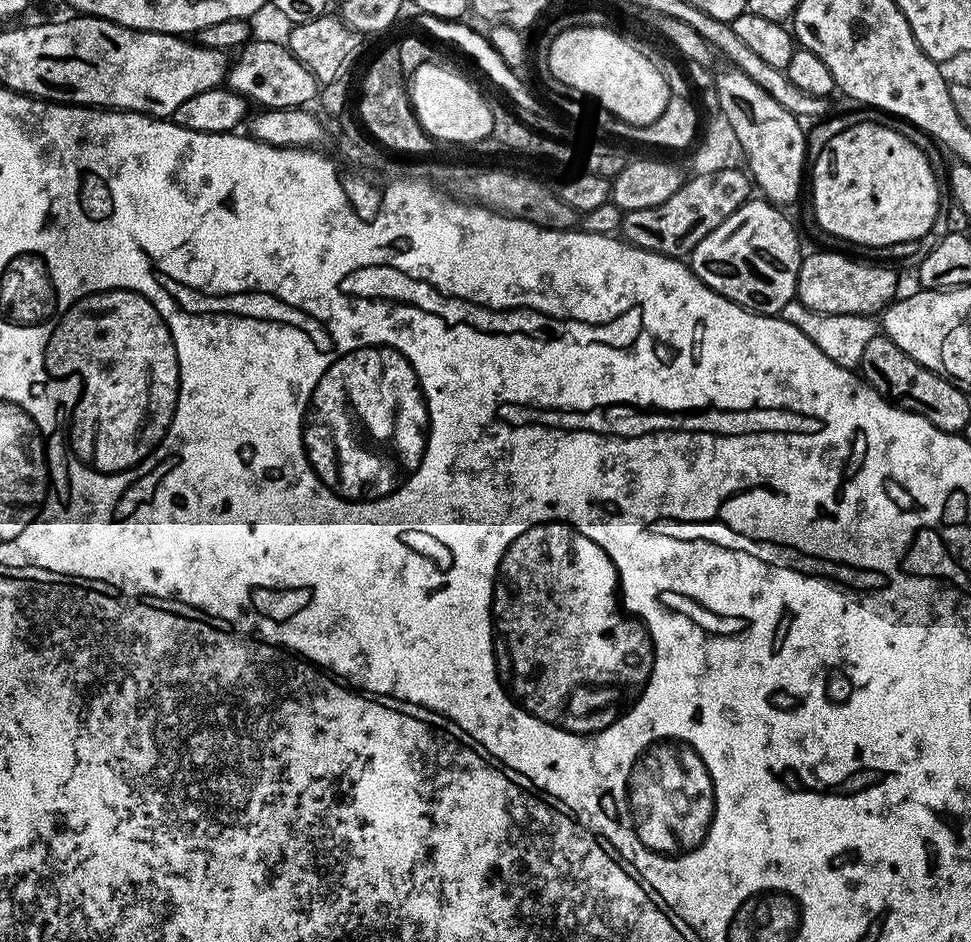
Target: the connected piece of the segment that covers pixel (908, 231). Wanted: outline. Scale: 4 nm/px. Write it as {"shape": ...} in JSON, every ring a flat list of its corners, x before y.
{"shape":[[864,120,861,124,849,123,842,134,832,138,811,165,810,184,811,180,812,212,821,230,840,240,849,240,852,246,879,250,891,244,922,238,930,232,942,205,942,188,936,185,939,184,938,177,917,141,907,140,902,133,872,120]]}

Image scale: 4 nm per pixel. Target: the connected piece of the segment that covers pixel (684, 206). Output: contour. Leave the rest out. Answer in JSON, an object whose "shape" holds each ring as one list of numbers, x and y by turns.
{"shape":[[725,166,714,173,695,174,691,177,692,180,685,179,680,188,674,190,674,194,670,194,670,198,666,198,664,204,646,210,623,213,619,235,627,243,642,250,650,250,673,258,691,257,698,242,702,242,702,238,706,238,706,234,710,234,710,230,718,230,718,226,722,226,722,222,726,222,726,218,730,218,730,214,734,214,734,210,741,208,753,195,753,181,750,179,749,173,743,167,740,168]]}

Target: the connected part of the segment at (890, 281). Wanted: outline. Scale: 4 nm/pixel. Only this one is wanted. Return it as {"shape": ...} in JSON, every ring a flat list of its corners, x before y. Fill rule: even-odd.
{"shape":[[812,252,803,257,798,270,795,299,815,312,835,316,872,316,897,299,896,272,880,262,854,260,840,252]]}

